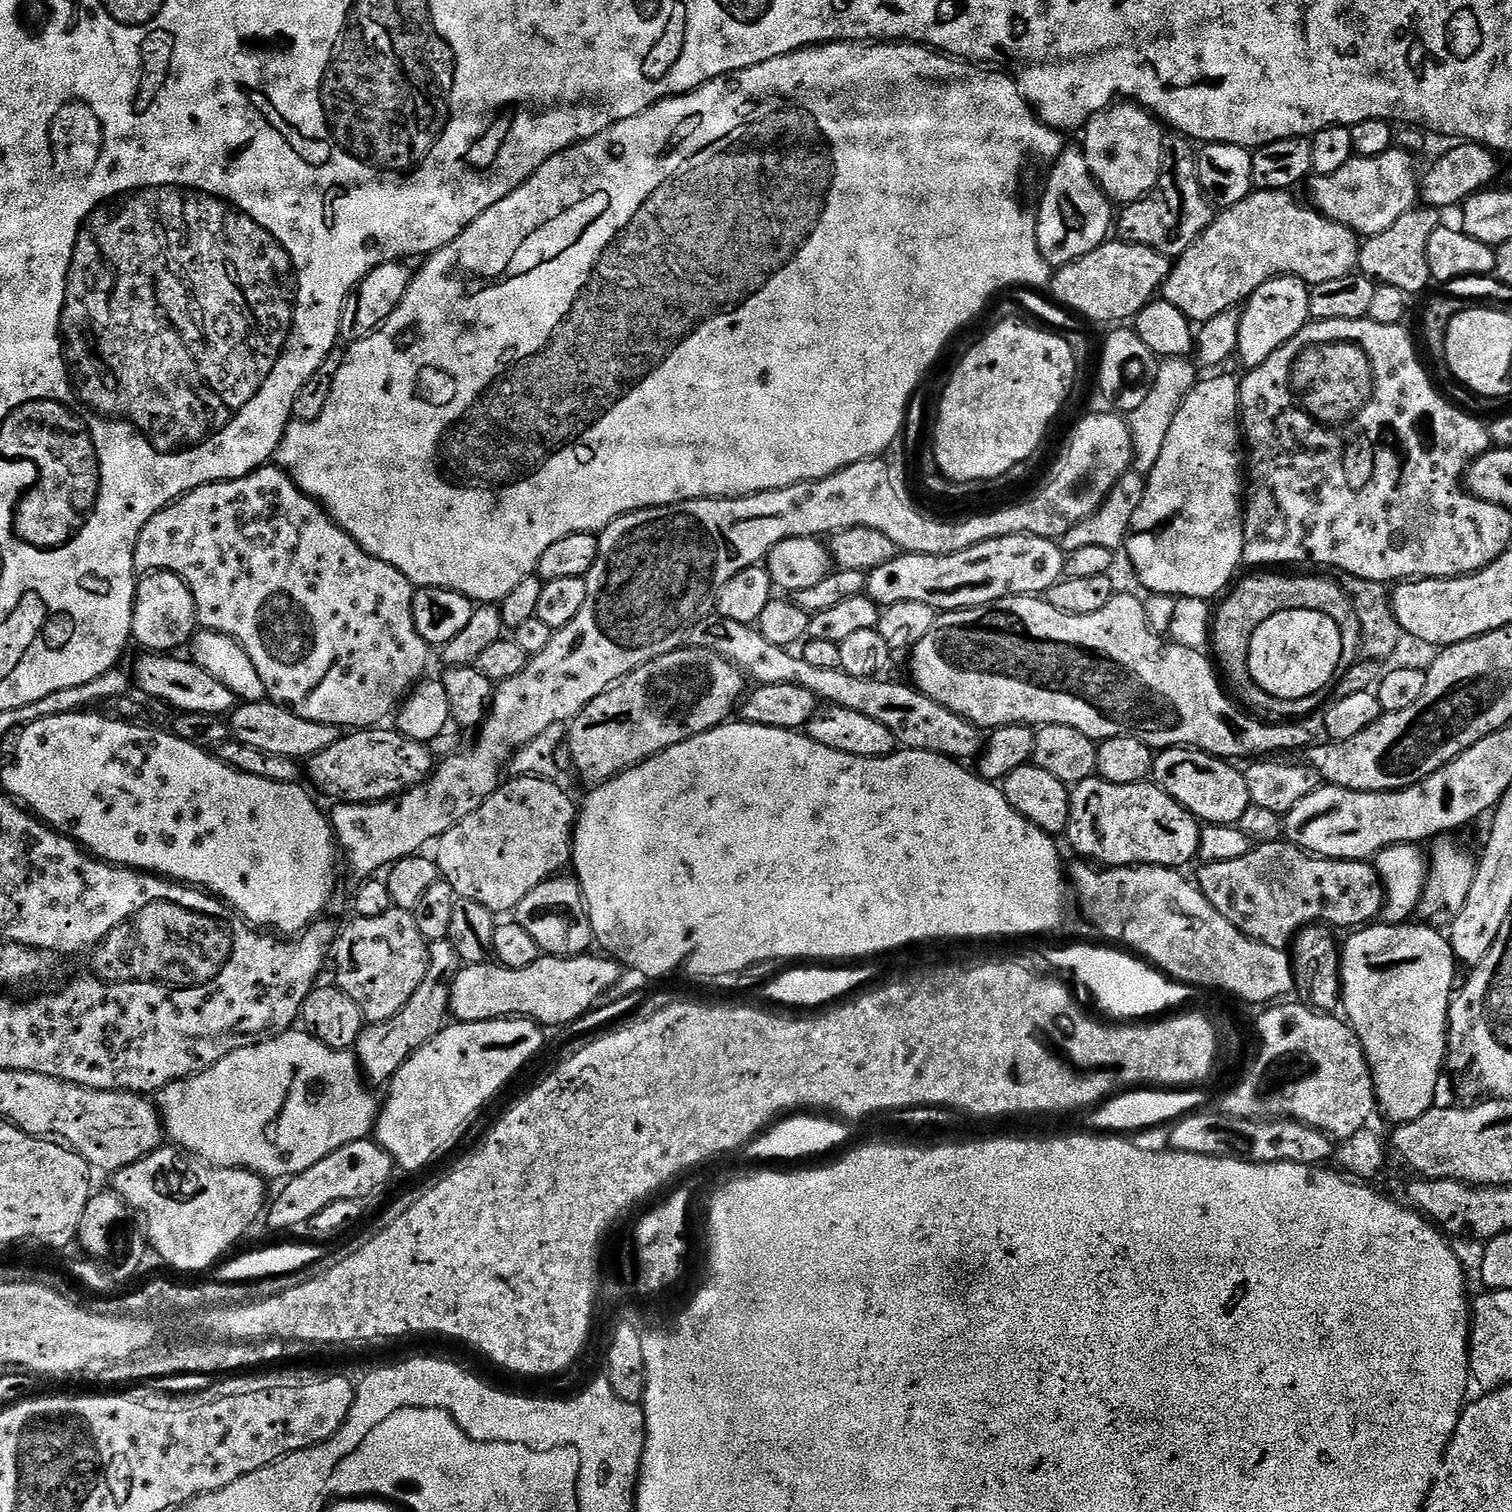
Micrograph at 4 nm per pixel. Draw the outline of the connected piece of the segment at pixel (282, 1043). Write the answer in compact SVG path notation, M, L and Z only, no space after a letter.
M284 1030L279 1034L269 1035L259 1042L248 1042L243 1046L237 1046L227 1052L218 1063L208 1067L205 1072L197 1072L194 1076L175 1080L172 1084L167 1084L165 1088L160 1089L158 1111L163 1131L167 1139L169 1136L173 1140L169 1141L177 1149L195 1156L197 1160L203 1160L205 1164L213 1164L216 1168L245 1168L247 1172L255 1172L256 1175L265 1177L269 1181L280 1179L283 1181L285 1178L296 1176L299 1172L305 1172L310 1166L314 1166L314 1162L320 1162L322 1158L337 1152L342 1145L355 1140L369 1139L376 1121L378 1104L377 1101L374 1102L368 1097L367 1090L369 1089L362 1083L362 1073L359 1067L352 1072L340 1072L340 1068L336 1068L336 1051L337 1049L326 1046L321 1040L314 1039L310 1033L303 1030Z

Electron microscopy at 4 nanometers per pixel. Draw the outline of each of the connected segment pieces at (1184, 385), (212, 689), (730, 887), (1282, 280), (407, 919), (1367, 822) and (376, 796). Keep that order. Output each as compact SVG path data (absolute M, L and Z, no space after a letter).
M1167 357L1160 362L1160 366L1152 379L1151 388L1147 389L1144 402L1129 413L1129 435L1132 437L1132 466L1140 475L1151 472L1154 463L1161 456L1162 446L1165 444L1169 422L1175 416L1183 394L1196 384L1198 373L1185 357Z
M144 654L136 664L135 687L137 684L150 699L161 700L162 703L176 708L177 713L193 712L218 717L231 713L238 703L236 695L226 690L226 686L222 686L218 678L206 674L206 670L202 670L202 666L191 659L175 660L176 658L172 654Z
M725 722L711 728L709 732L699 732L696 736L691 736L689 740L678 742L670 746L664 752L652 756L649 760L643 760L641 764L636 764L628 768L625 772L619 772L617 776L604 783L595 785L592 792L581 803L578 808L578 815L572 834L572 858L571 867L576 867L574 879L580 886L580 893L584 896L584 908L588 912L588 921L592 927L592 934L597 945L601 944L605 948L609 957L615 958L621 965L627 966L635 973L640 968L644 972L668 972L668 968L673 968L681 962L690 962L696 972L724 972L728 968L739 968L740 964L748 963L748 960L760 960L760 956L770 955L792 955L792 956L852 956L852 952L872 952L872 948L889 948L890 946L890 968L878 968L874 970L874 976L866 976L862 980L862 988L869 993L874 990L884 990L887 987L897 987L902 984L915 986L922 981L929 979L941 968L934 964L920 968L918 960L912 958L914 946L903 944L903 940L916 940L916 936L948 936L948 932L956 932L964 939L964 932L1036 932L1036 928L1052 928L1056 924L1056 916L1062 915L1062 893L1061 882L1057 875L1057 859L1062 855L1061 849L1056 849L1056 844L1049 833L1043 832L1036 824L1028 823L1028 819L1019 816L1013 808L1009 806L1004 797L1003 791L995 783L989 782L975 771L967 772L963 763L950 759L948 756L939 756L929 752L917 752L915 750L897 750L891 756L879 756L878 758L858 758L854 754L842 754L838 750L830 750L830 746L822 746L814 742L800 730L791 728L771 728L770 726L758 726L741 722L732 724Z
M1276 276L1273 280L1259 284L1253 290L1252 295L1247 297L1246 303L1243 305L1243 307L1245 306L1244 313L1238 316L1237 342L1239 344L1239 355L1242 354L1246 359L1252 360L1248 362L1262 361L1268 357L1273 349L1287 341L1298 329L1304 328L1304 325L1309 323L1310 320L1308 310L1309 291L1309 285L1296 276Z
M395 906L378 918L352 918L341 932L339 929L335 933L330 949L330 964L336 967L335 987L354 1000L368 1024L389 1020L410 1000L428 973L429 959L429 945L413 922L411 911Z
M1449 766L1448 772L1438 770L1440 776L1429 772L1421 779L1424 780L1421 784L1412 782L1407 787L1395 788L1392 792L1355 792L1349 788L1319 786L1287 810L1282 820L1283 835L1287 843L1297 844L1314 856L1329 856L1332 860L1367 861L1395 844L1419 845L1420 840L1426 840L1450 828L1460 828L1489 811L1488 788L1480 788L1480 792L1464 792L1460 784L1452 784L1452 772L1456 772L1456 768Z
M373 726L337 735L336 741L324 750L309 756L306 761L306 780L313 784L324 796L333 796L333 801L346 804L375 804L378 800L399 797L400 793L421 783L434 766L434 759L428 753L429 745L419 740L403 736L398 730L388 726Z

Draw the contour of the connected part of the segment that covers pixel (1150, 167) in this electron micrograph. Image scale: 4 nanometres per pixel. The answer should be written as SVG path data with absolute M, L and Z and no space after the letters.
M1113 102L1083 121L1084 137L1081 138L1080 144L1078 143L1078 151L1084 156L1088 173L1096 181L1097 187L1117 205L1135 204L1136 201L1145 199L1157 187L1162 165L1159 127L1161 128L1161 125L1152 113L1134 102Z

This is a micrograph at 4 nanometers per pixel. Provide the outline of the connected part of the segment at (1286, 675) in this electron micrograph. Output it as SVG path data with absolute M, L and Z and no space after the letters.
M1282 610L1261 621L1251 632L1247 653L1248 674L1256 685L1274 698L1306 698L1307 695L1323 693L1332 675L1340 672L1342 648L1341 625L1334 618L1314 610Z

